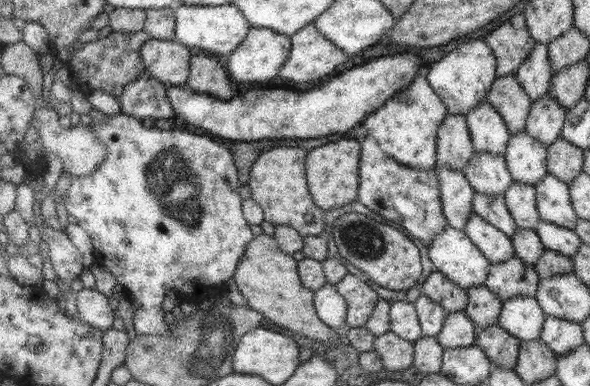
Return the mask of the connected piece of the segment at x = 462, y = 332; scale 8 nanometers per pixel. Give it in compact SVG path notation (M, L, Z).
M464 311L449 312L436 338L444 349L469 347L476 343L478 330Z

